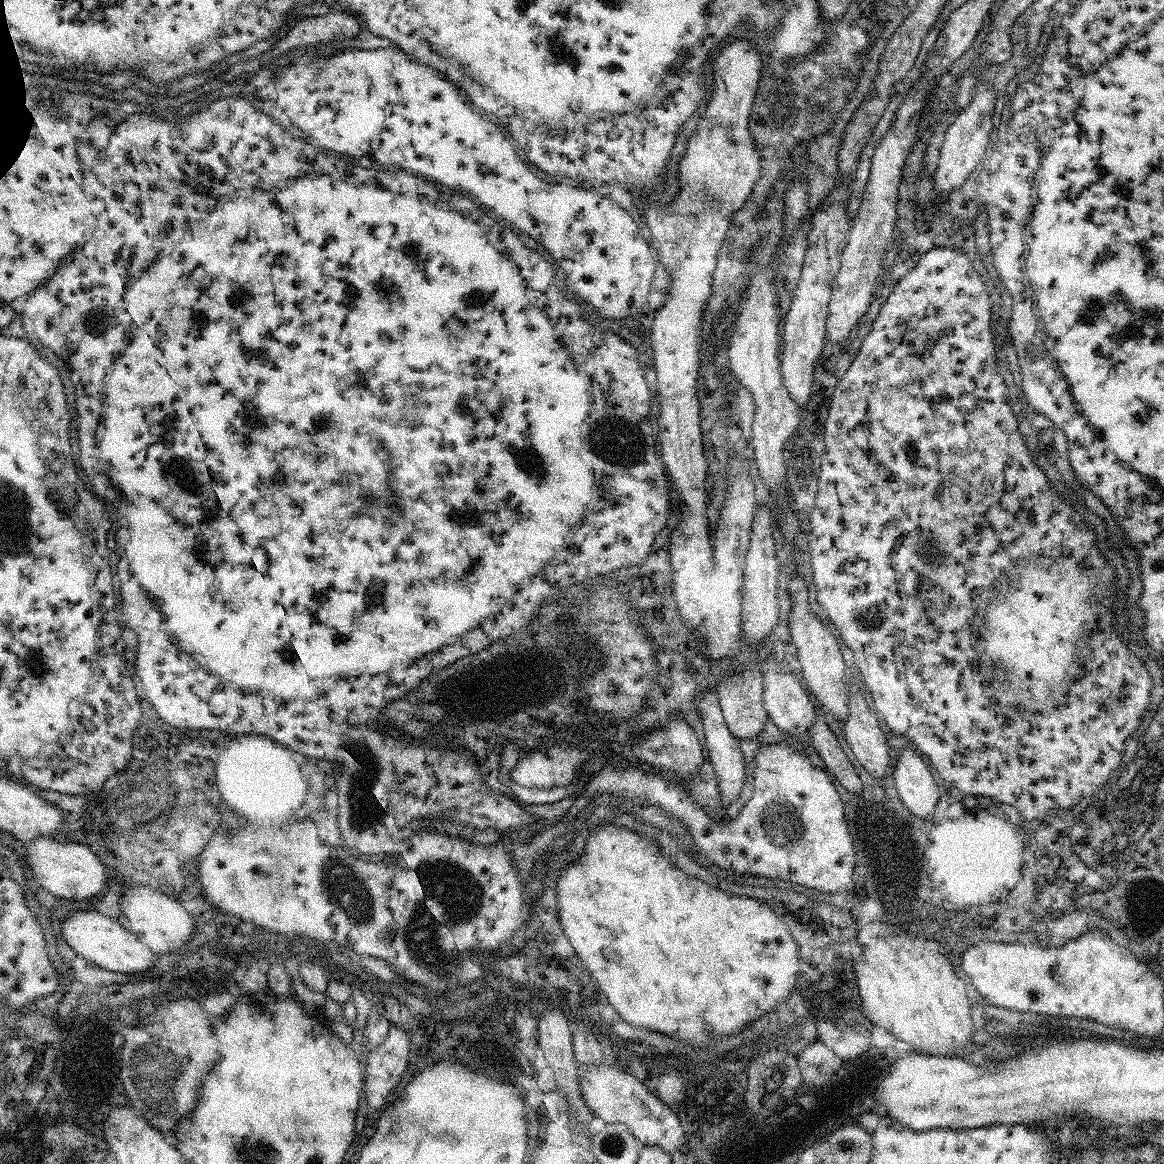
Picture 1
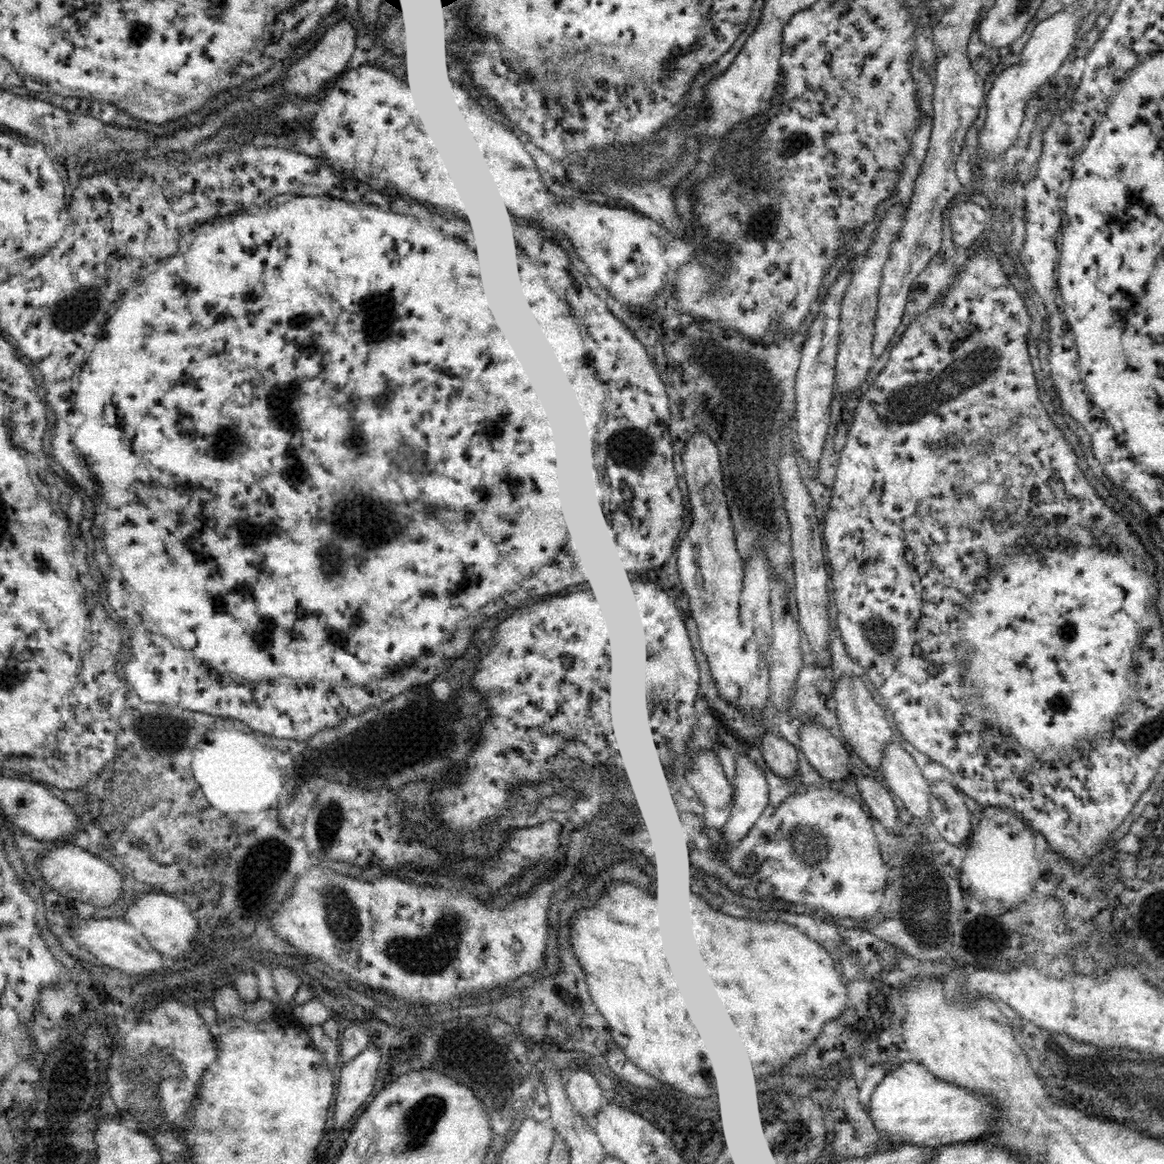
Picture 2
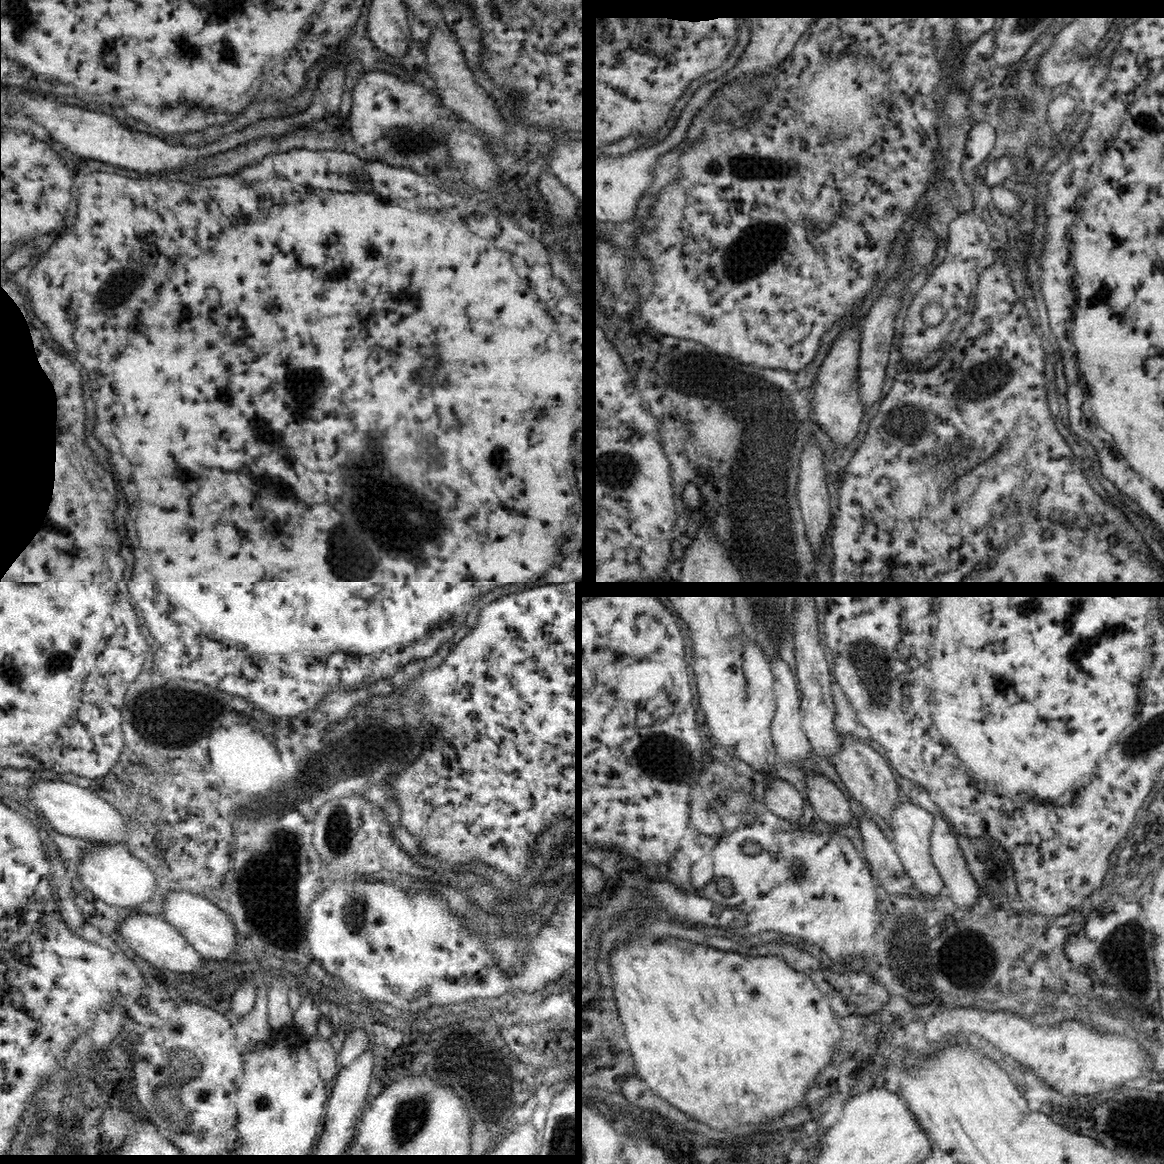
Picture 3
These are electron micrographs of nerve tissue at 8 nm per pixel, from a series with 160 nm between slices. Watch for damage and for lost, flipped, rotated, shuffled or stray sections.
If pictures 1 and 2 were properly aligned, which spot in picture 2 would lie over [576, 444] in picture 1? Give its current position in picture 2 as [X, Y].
[599, 454]

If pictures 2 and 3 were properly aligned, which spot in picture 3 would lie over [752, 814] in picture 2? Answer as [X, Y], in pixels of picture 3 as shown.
[738, 833]

